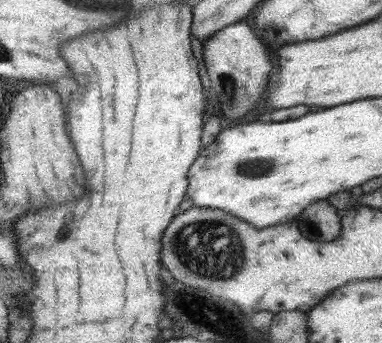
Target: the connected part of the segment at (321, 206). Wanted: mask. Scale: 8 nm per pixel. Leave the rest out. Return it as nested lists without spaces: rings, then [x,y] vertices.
[[[318,201],[300,213],[296,223],[298,223],[298,231],[302,237],[316,241],[316,243],[326,243],[340,235],[338,217],[340,215],[328,203]]]

